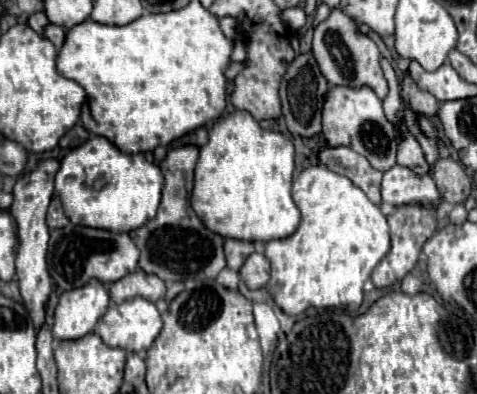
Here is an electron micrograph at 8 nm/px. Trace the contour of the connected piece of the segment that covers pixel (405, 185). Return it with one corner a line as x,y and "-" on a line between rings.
394,166
384,172
382,200
398,204
434,204
442,202
442,196
428,174
416,174
410,168

